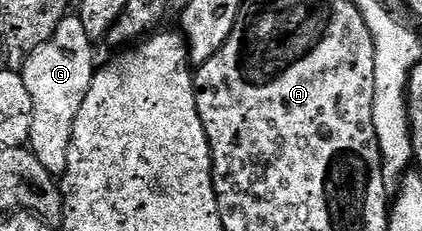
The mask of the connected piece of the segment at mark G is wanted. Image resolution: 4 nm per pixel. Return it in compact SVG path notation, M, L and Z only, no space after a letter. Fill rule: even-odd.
M67 16L48 41L25 55L23 62L26 63L20 67L24 88L28 88L28 96L32 96L32 128L28 148L36 160L40 160L40 164L44 164L44 168L55 176L61 176L66 171L72 128L96 73L94 46L88 32L84 32L81 17Z

